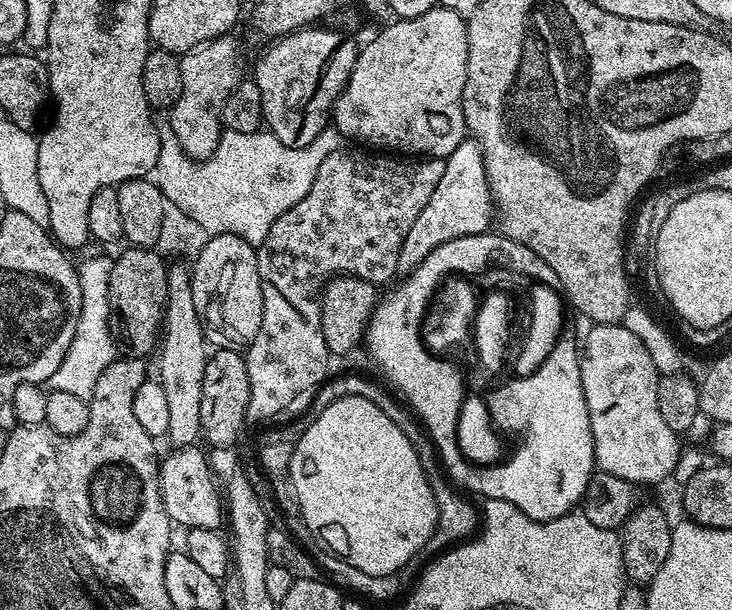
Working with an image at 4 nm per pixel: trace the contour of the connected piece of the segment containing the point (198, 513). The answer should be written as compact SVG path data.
M200 446L176 448L168 457L159 461L160 493L162 506L168 519L181 529L201 528L217 530L225 523L226 508L222 496L216 493L216 484L212 481L212 468L204 457L205 449Z

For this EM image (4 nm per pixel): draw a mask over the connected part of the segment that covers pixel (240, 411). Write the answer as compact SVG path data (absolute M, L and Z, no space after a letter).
M235 348L215 349L206 362L206 374L202 374L200 431L203 443L209 449L232 448L239 442L240 431L246 428L249 402L250 378L246 374L243 355Z

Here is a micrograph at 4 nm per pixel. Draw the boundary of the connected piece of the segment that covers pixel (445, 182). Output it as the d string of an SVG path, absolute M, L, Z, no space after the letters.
M466 138L444 160L442 178L438 181L438 186L434 186L430 202L426 202L426 206L422 206L422 214L414 218L414 226L410 226L398 254L397 273L407 274L414 271L422 258L426 258L430 250L442 246L442 242L450 242L454 238L470 234L482 234L489 231L493 224L494 205L486 178L484 155L475 140Z

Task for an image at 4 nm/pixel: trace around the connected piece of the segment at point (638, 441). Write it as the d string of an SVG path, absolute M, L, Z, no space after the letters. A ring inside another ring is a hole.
M621 323L598 324L589 329L588 337L582 340L580 373L582 390L586 394L586 410L590 414L596 468L637 486L660 484L680 464L681 440L674 430L666 426L658 408L658 386L662 376L657 372L642 339L626 330Z

